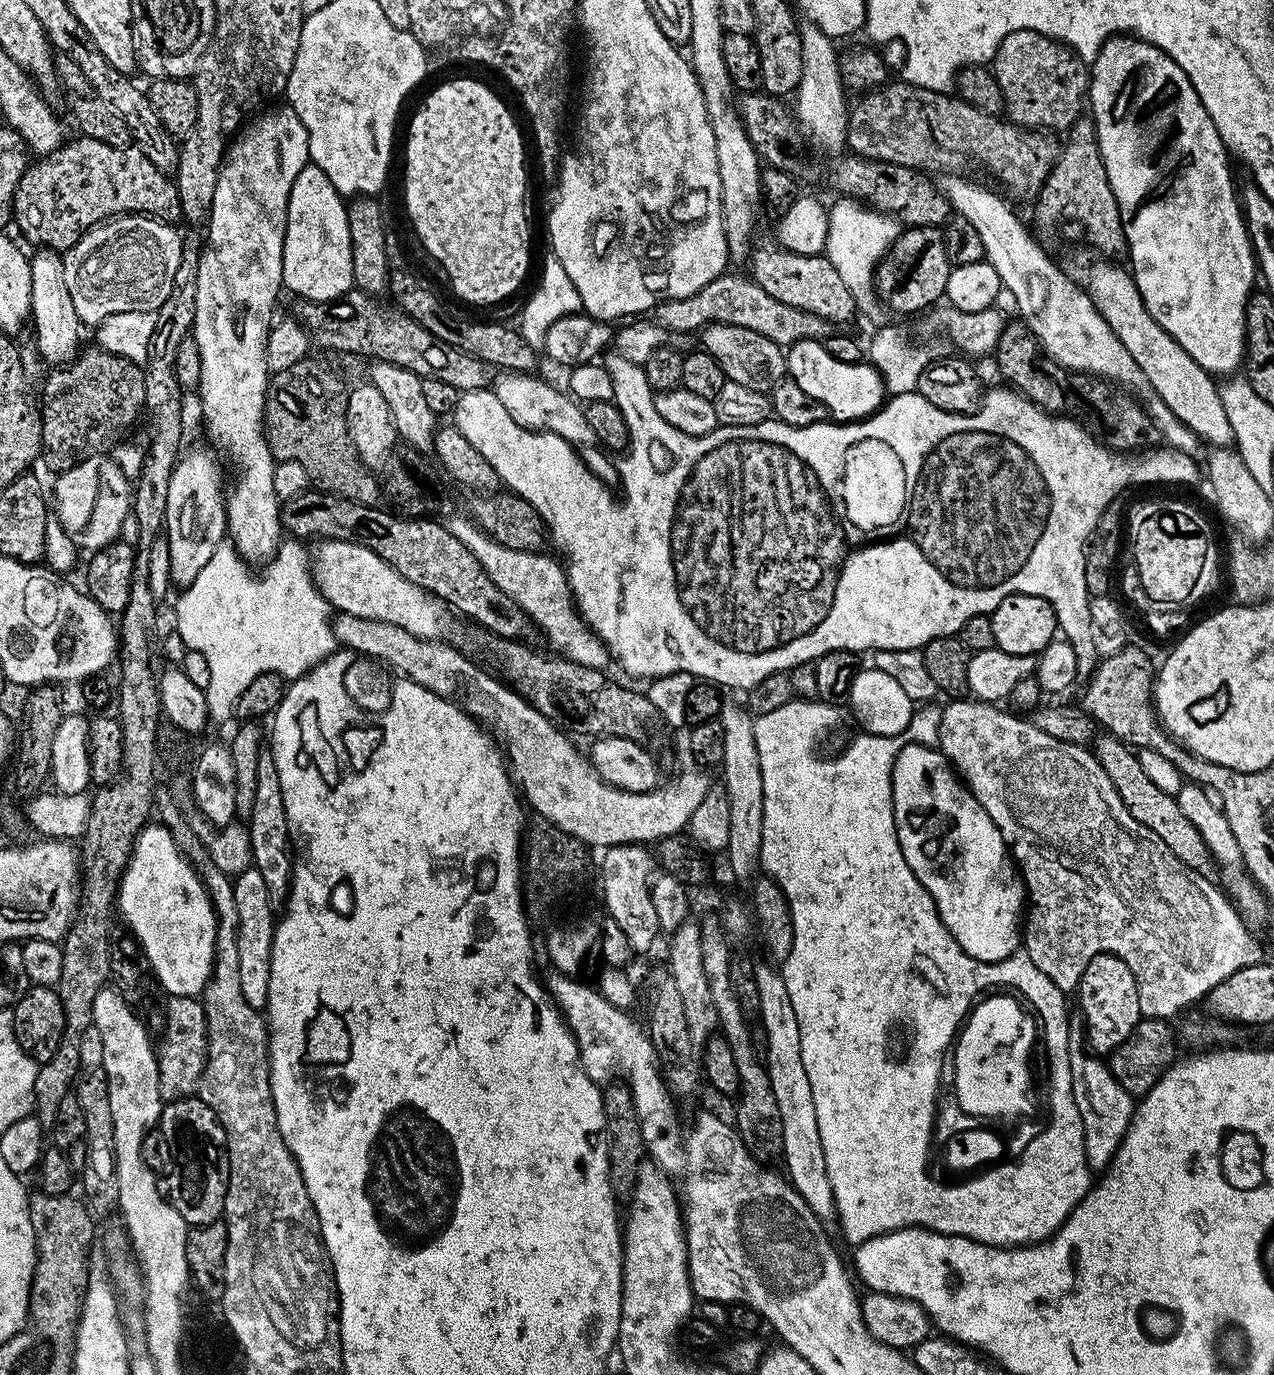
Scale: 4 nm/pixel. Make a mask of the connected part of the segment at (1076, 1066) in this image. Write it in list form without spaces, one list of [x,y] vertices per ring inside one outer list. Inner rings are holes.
[[[1069,1023],[1068,1057],[1074,1086],[1074,1102],[1078,1106],[1078,1114],[1082,1114],[1088,1166],[1093,1170],[1103,1170],[1111,1164],[1130,1126],[1134,1111],[1134,1098],[1126,1090],[1122,1090],[1118,1078],[1114,1078],[1111,1067],[1105,1061],[1103,1064],[1100,1061],[1103,1059],[1086,1047],[1086,1029],[1083,1023]]]

